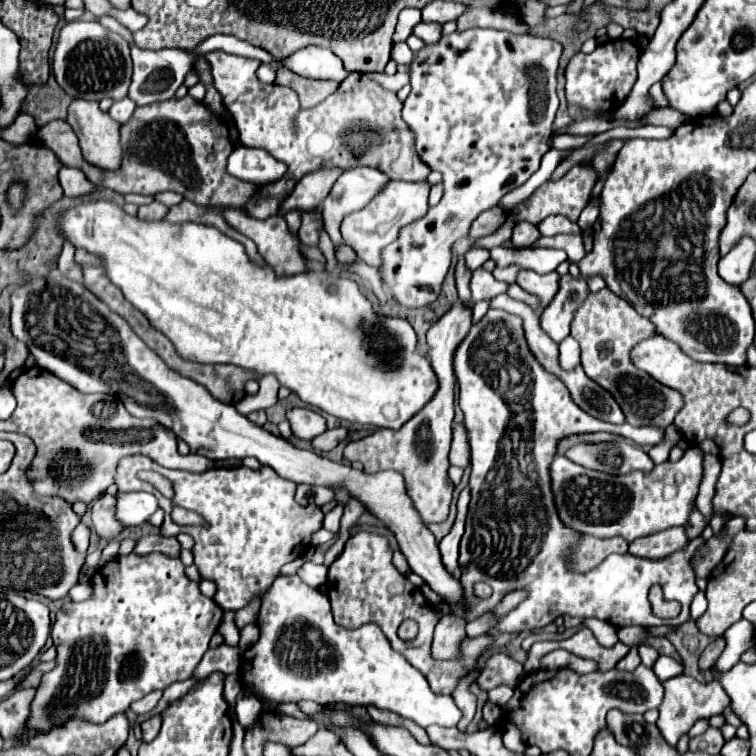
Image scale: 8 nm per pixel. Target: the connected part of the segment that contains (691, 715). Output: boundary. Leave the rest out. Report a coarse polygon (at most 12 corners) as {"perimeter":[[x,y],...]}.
{"perimeter":[[663,681],[657,727],[673,747],[729,705],[721,683]]}

